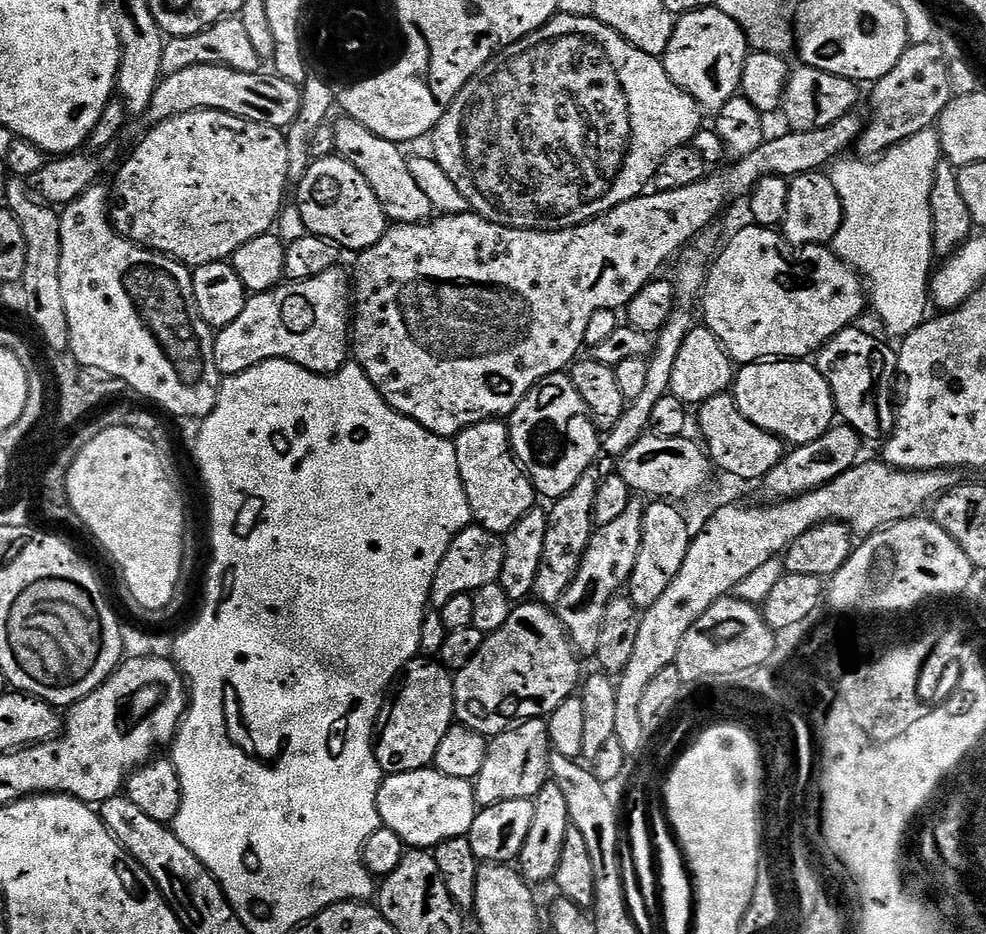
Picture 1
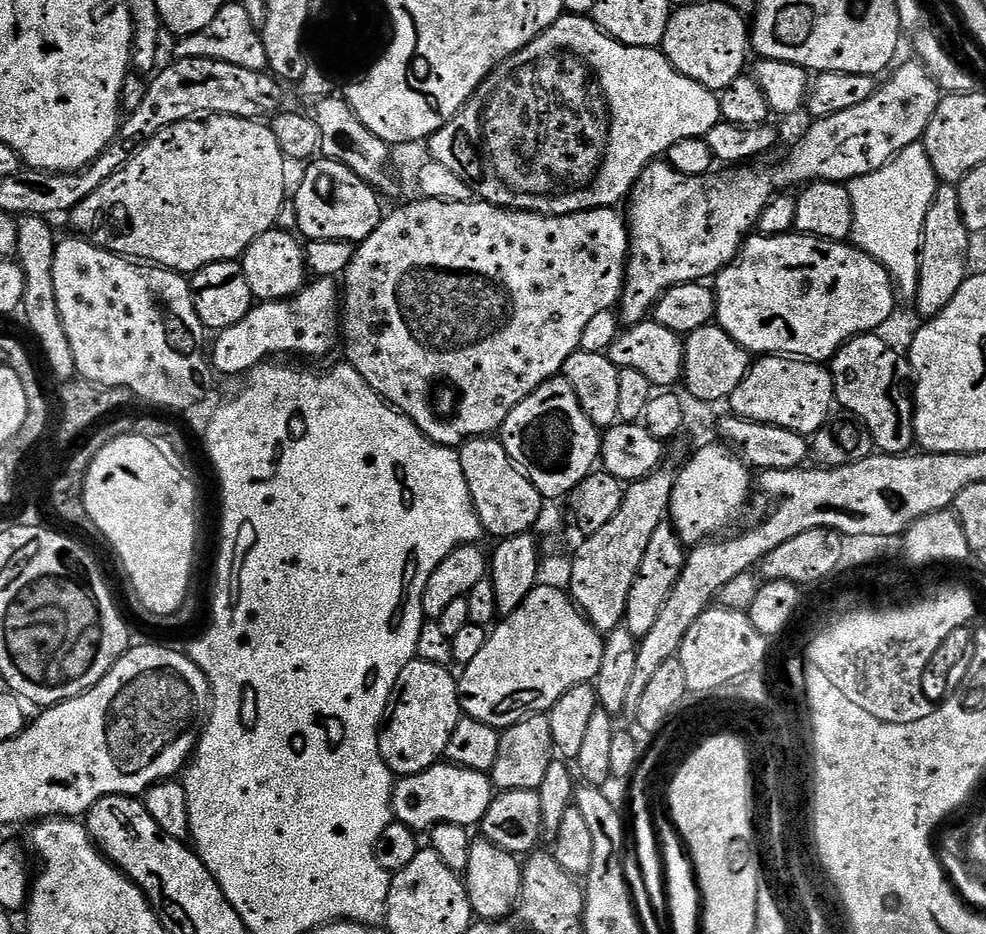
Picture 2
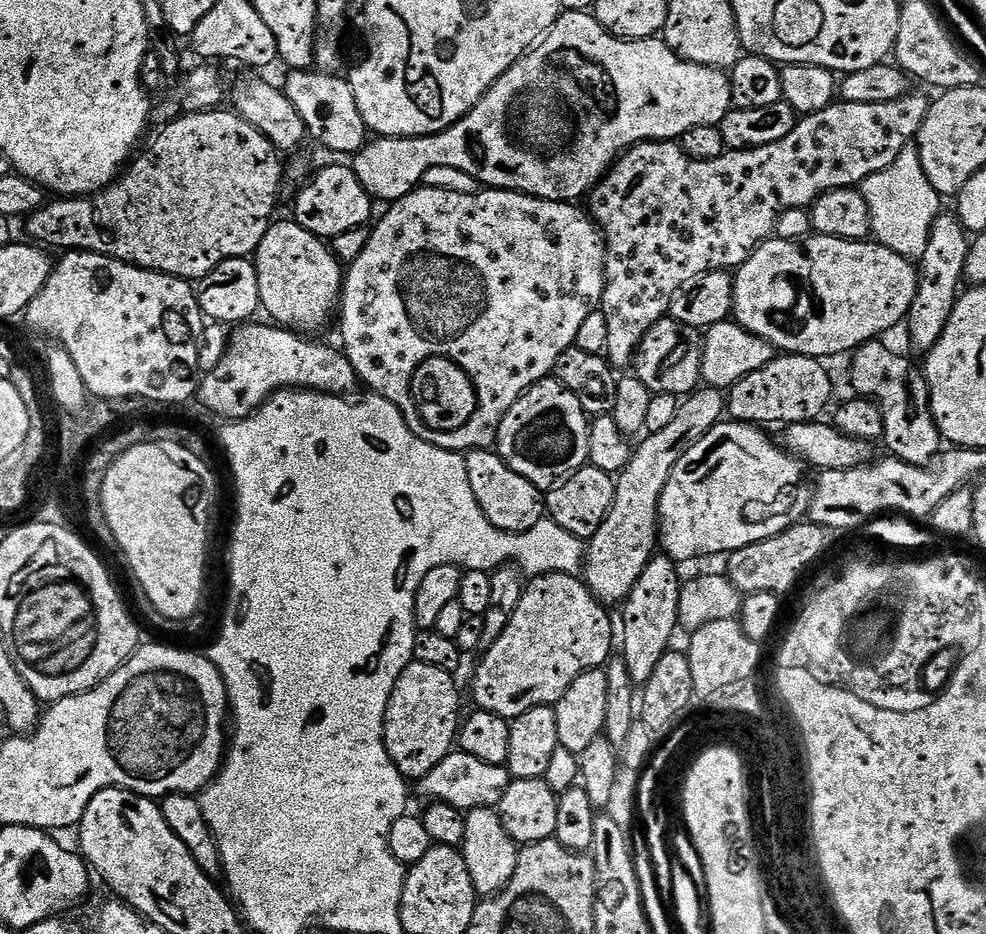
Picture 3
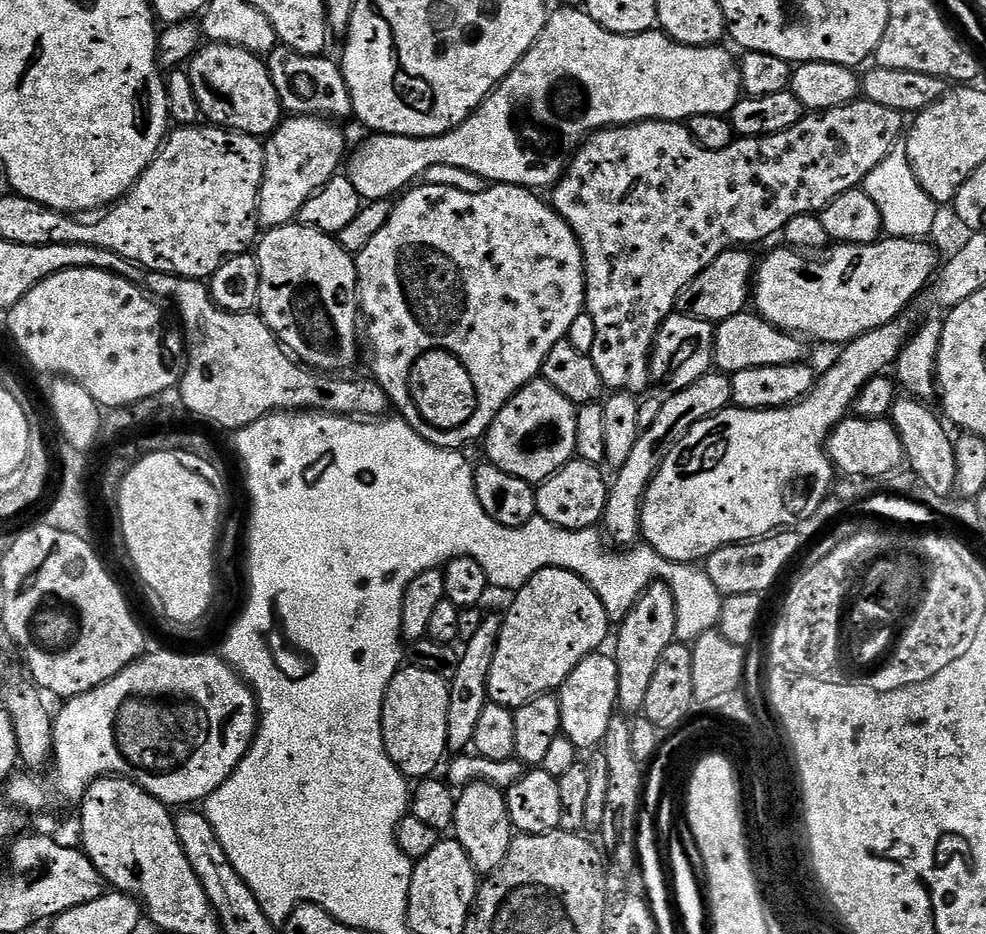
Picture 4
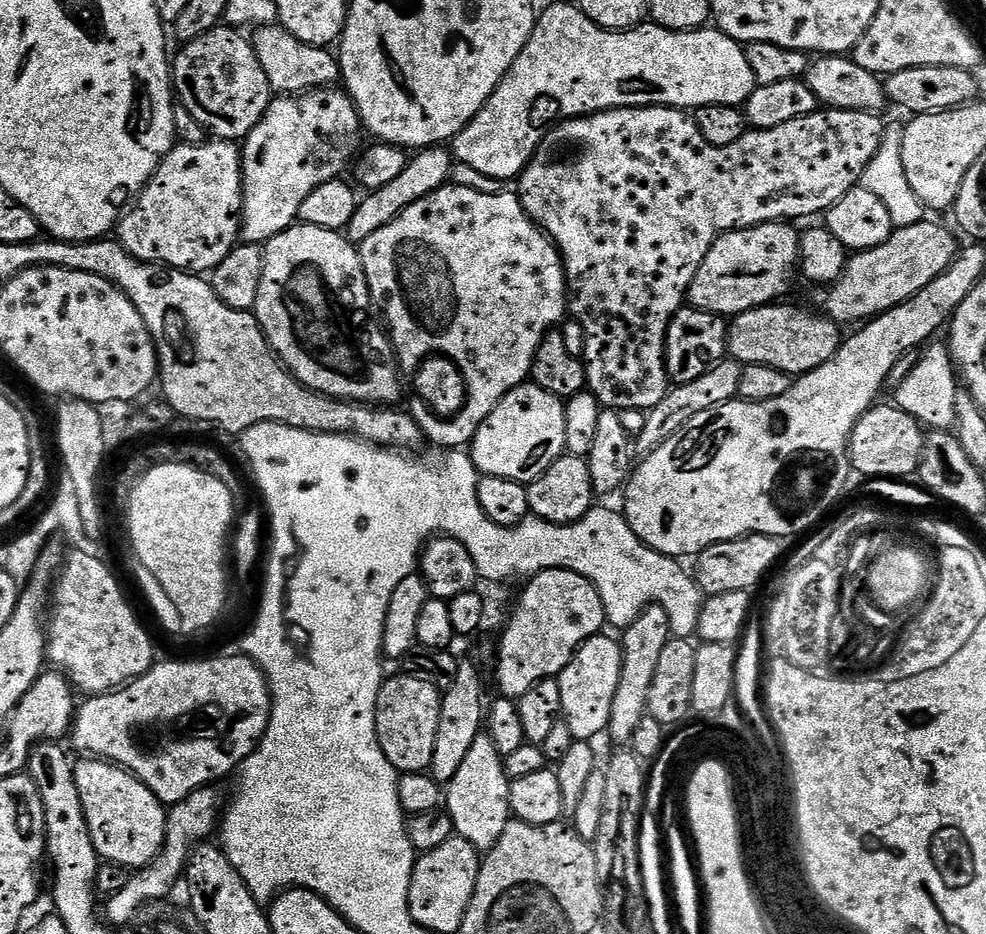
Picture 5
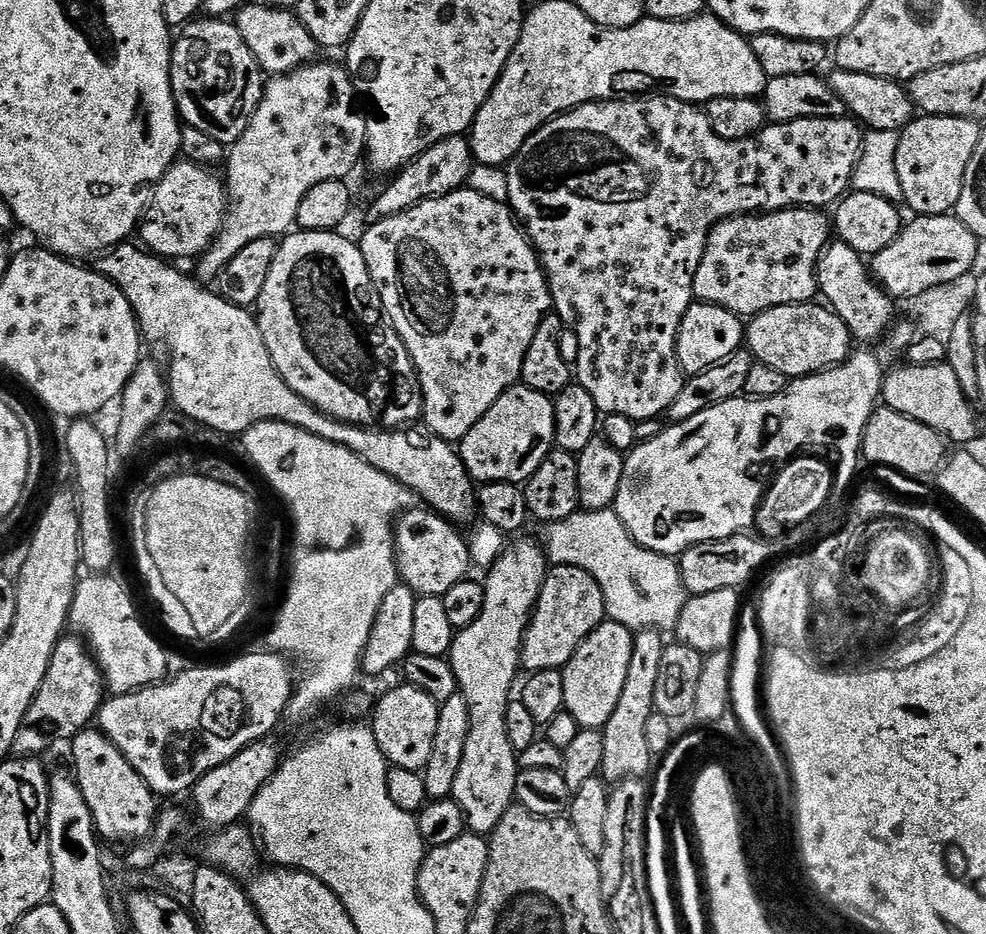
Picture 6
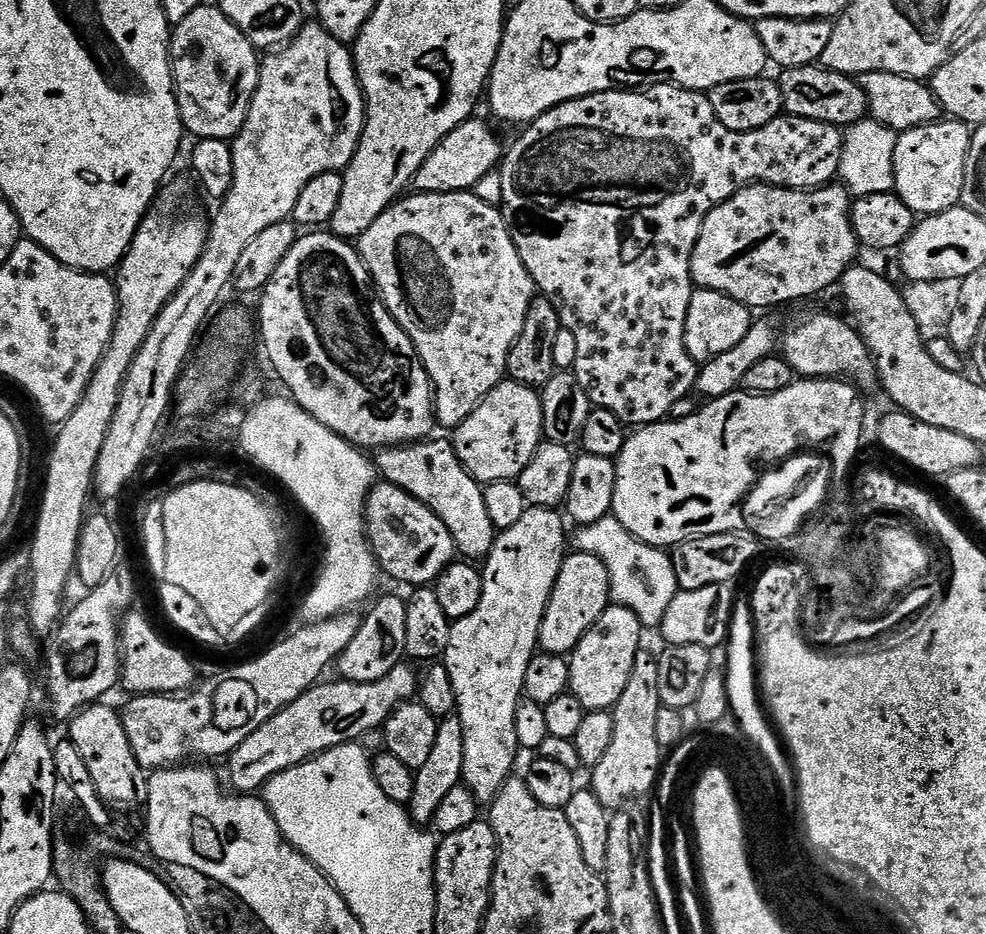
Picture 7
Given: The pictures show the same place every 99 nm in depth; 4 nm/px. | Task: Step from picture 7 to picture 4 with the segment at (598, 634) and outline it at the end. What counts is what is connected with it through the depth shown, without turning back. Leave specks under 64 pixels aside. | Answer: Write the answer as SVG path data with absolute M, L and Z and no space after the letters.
M593 654L586 657L566 678L558 690L560 702L560 731L570 738L578 750L603 745L606 738L606 726L610 726L618 705L618 666L611 655Z

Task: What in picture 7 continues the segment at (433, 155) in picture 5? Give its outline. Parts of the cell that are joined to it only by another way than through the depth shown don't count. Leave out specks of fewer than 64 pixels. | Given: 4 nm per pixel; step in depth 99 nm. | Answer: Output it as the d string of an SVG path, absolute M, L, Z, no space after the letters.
M473 118L459 124L453 132L446 134L442 138L439 146L426 158L426 162L416 171L415 178L412 179L411 187L417 193L421 192L462 192L475 189L478 178L482 178L488 172L493 171L502 159L501 149L496 149L496 136L492 133L492 128L488 124L483 124L479 118Z

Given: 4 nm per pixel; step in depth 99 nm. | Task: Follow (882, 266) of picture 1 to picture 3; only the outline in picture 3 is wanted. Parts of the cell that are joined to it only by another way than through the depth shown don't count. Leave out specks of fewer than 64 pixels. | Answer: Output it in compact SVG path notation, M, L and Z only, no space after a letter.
M909 146L886 170L867 176L862 185L866 206L870 206L872 236L875 243L909 258L926 254L930 230L936 217L941 215L942 197L930 186L926 170L922 170L922 158L915 146Z

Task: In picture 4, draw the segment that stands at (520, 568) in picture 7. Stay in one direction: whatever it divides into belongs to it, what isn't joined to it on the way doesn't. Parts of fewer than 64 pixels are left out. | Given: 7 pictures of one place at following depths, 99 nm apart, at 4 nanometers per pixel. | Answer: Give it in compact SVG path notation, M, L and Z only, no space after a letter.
M467 784L459 789L454 810L454 838L466 850L477 873L490 874L502 864L512 845L514 829L508 817L508 801L505 793L493 784Z

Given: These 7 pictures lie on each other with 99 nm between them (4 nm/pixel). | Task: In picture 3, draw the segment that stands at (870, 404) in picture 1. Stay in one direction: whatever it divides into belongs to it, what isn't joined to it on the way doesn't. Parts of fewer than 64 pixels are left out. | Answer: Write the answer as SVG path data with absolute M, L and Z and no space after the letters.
M879 339L869 340L868 343L851 353L852 388L856 391L853 393L869 400L878 401L880 413L884 419L882 444L885 444L892 451L889 453L902 462L910 462L914 466L927 468L939 457L942 451L942 437L932 417L932 405L928 402L928 381L924 379L923 371L917 365L915 368L906 357L891 352L886 345L880 343L884 342Z

